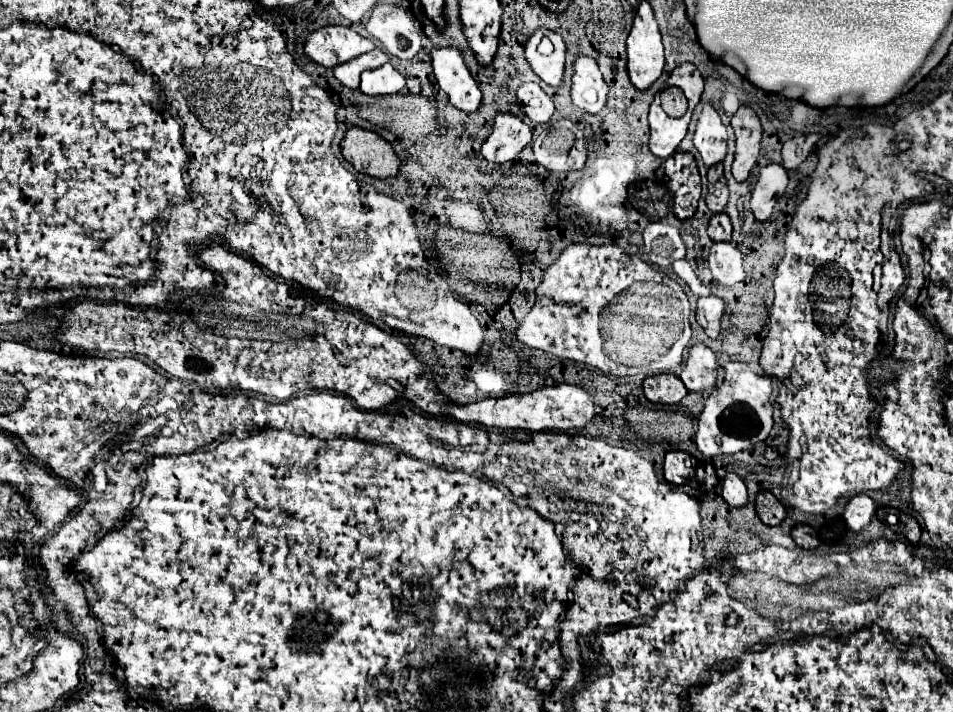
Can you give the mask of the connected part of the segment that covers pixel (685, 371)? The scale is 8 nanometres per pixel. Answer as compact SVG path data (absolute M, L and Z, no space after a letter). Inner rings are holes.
M694 344L688 352L688 358L680 372L680 378L688 390L714 388L716 378L718 378L716 354L704 344Z

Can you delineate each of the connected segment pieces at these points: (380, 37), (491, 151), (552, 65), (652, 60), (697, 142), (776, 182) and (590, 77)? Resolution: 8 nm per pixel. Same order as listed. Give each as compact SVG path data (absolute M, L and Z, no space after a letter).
M374 6L366 30L400 60L412 60L422 48L420 30L402 6Z
M496 114L494 130L482 146L482 156L488 162L504 164L516 158L516 154L528 146L532 140L532 130L514 114Z
M538 30L526 44L526 58L532 70L548 86L560 86L564 78L564 58L566 46L562 36L550 30Z
M648 2L638 6L628 36L628 74L638 90L648 90L664 72L664 48L654 12Z
M706 104L694 132L694 148L700 152L706 168L718 164L726 156L726 126L712 104Z
M768 164L760 170L758 182L752 190L750 208L756 216L756 220L764 222L770 218L776 200L784 194L788 186L788 174L782 164Z
M580 56L574 64L572 102L588 114L598 114L606 106L608 86L602 80L598 64L592 58Z

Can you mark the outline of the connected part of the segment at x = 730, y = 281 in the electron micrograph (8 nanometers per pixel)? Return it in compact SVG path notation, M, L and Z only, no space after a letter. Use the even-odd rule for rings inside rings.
M730 242L712 244L708 254L708 266L712 276L724 286L734 286L746 278L742 266L742 254Z

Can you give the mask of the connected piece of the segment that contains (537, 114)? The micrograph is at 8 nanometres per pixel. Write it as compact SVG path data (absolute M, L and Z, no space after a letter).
M522 84L516 90L516 102L520 104L522 112L526 118L530 118L534 124L546 124L550 120L550 116L554 114L554 104L552 100L546 96L546 92L534 84Z

